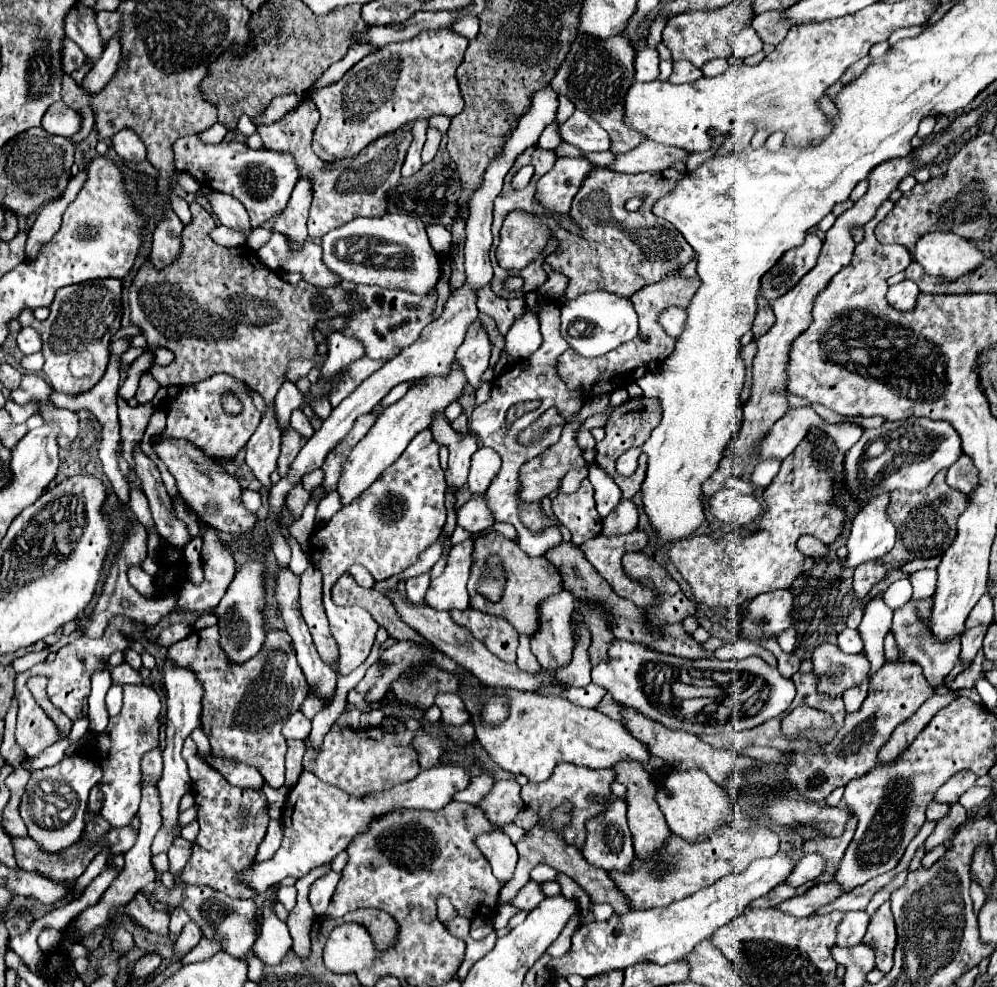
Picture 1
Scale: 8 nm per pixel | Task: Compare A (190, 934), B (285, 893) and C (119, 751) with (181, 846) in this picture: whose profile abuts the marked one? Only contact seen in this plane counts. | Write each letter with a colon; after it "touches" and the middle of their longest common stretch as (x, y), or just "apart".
A: apart
B: apart
C: apart

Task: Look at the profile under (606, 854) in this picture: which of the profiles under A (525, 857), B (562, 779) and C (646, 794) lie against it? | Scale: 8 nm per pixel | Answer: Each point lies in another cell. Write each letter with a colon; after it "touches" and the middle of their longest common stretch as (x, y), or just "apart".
A: touches (592, 864)
B: touches (586, 821)
C: touches (632, 840)

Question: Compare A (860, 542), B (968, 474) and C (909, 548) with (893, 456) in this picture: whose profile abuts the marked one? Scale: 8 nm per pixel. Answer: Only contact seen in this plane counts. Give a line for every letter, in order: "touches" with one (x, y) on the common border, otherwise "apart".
A: touches (875, 496)
B: touches (954, 462)
C: touches (923, 488)

